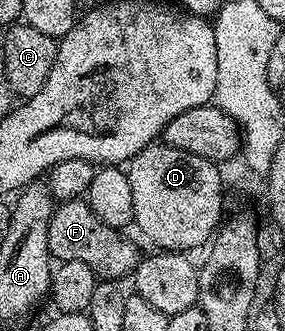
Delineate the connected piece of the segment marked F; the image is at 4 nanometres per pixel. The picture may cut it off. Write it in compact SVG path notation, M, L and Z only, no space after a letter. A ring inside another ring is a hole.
M84 198L65 200L53 207L52 217L48 220L48 251L60 262L73 260L86 263L104 282L120 282L123 276L124 279L131 277L142 259L142 252L124 234L99 220Z

